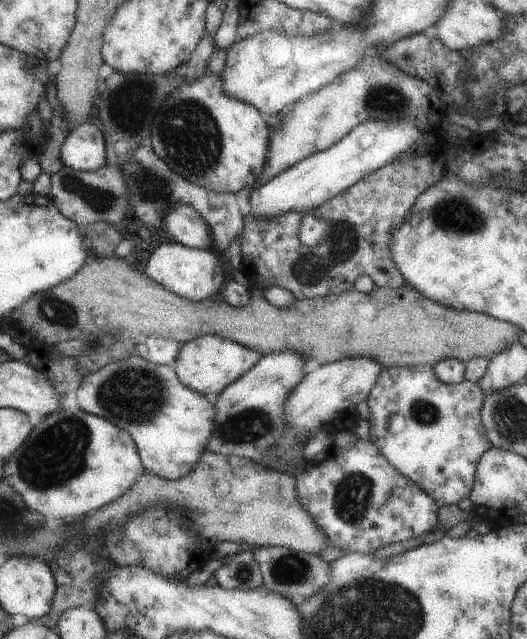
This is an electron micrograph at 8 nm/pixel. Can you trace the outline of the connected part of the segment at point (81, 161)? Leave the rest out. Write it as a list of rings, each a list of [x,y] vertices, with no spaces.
[[[84,122],[69,131],[60,158],[64,166],[75,170],[97,170],[107,164],[106,150],[102,131],[92,122]]]

